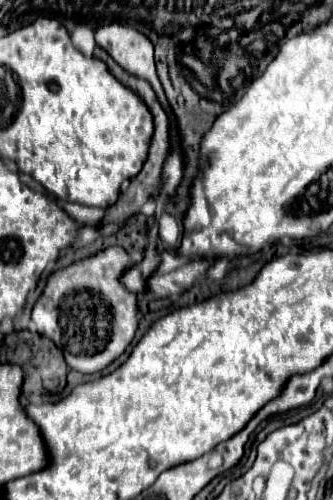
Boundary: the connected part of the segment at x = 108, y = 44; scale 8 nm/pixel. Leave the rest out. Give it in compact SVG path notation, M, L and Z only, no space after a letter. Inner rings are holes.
M107 24L107 26L95 28L95 42L107 54L111 54L111 58L121 68L127 68L127 72L149 80L151 86L155 88L163 108L169 108L163 86L157 78L155 60L153 60L153 44L147 36L143 36L141 32L137 32L131 26Z

